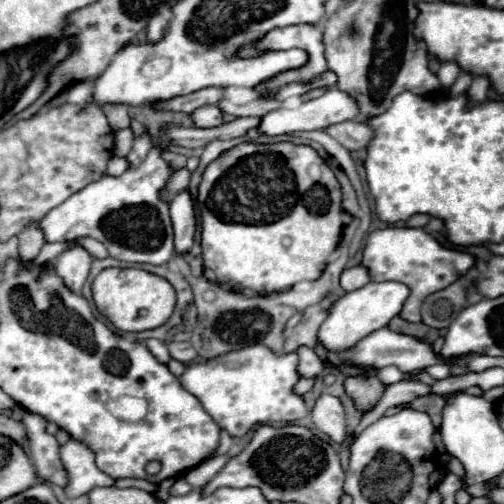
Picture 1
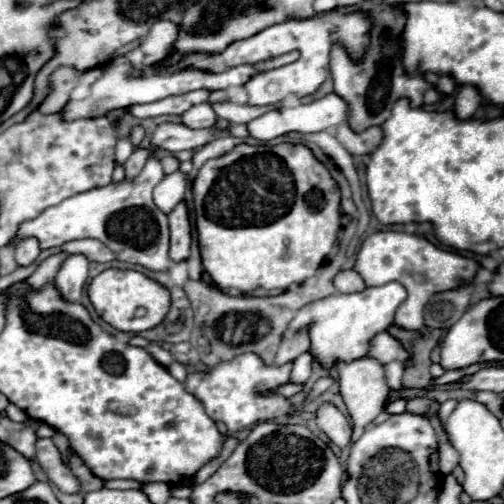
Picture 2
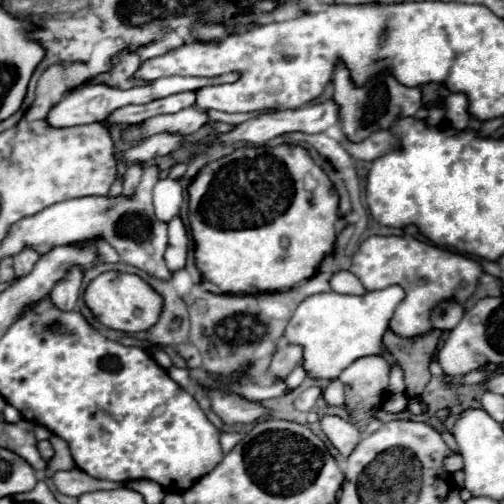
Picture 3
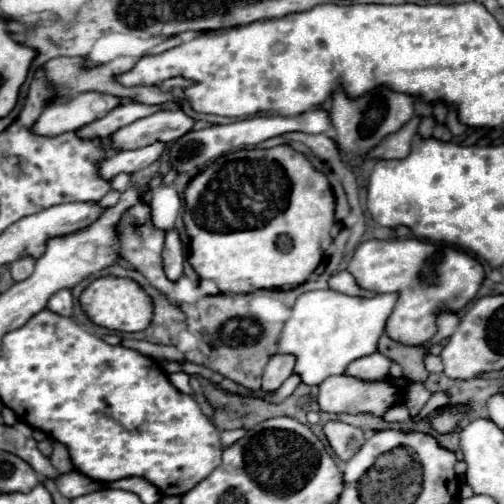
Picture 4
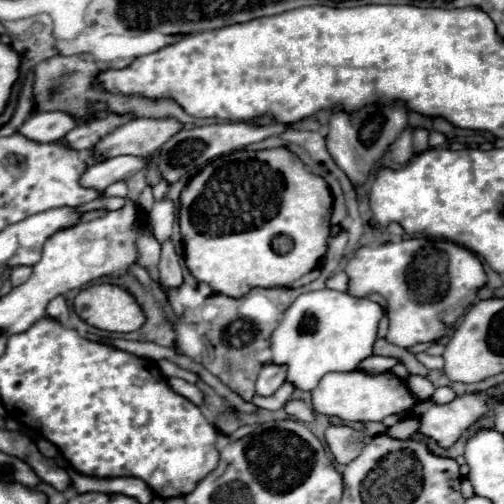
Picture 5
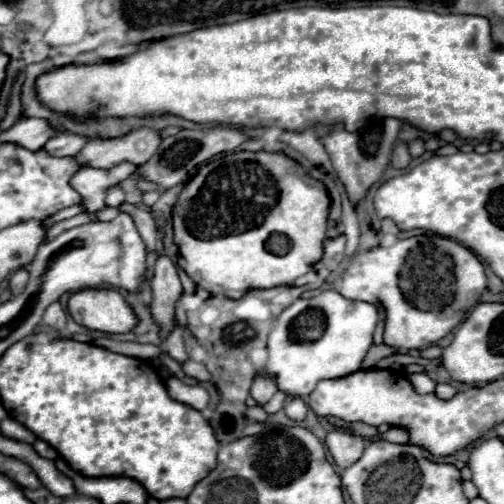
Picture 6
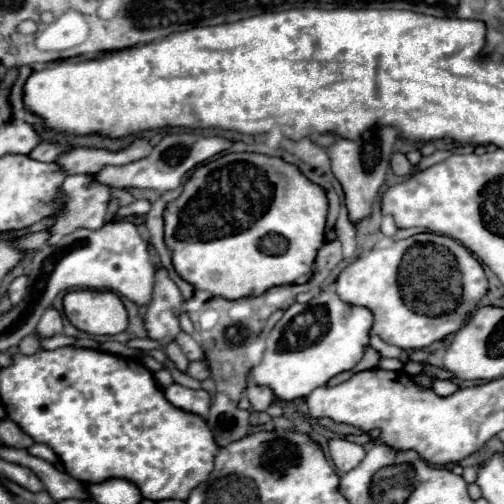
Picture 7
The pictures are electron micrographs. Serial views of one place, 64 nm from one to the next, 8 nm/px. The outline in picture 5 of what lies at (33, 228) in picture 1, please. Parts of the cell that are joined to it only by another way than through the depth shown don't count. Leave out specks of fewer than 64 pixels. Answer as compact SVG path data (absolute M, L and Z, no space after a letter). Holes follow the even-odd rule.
M14 266L14 268L12 268L12 274L10 274L12 286L24 284L24 280L28 280L30 274L32 274L32 266Z

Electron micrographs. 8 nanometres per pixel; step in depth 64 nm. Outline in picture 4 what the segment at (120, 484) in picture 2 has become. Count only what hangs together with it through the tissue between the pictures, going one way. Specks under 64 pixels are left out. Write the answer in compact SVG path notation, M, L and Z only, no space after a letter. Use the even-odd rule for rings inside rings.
M78 470L68 472L68 474L60 474L54 482L56 482L58 490L60 490L66 498L78 498L78 496L82 496L82 494L90 494L90 492L96 492L96 490L106 488L104 482L94 482L92 478L84 476L84 474L78 472Z

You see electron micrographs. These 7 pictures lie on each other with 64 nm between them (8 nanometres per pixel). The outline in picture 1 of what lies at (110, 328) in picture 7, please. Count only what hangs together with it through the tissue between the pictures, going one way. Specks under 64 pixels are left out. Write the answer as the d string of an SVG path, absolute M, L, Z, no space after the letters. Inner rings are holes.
M106 268L96 276L92 292L98 310L118 330L126 332L142 332L162 326L172 316L176 306L174 286L166 278L150 274L140 268Z

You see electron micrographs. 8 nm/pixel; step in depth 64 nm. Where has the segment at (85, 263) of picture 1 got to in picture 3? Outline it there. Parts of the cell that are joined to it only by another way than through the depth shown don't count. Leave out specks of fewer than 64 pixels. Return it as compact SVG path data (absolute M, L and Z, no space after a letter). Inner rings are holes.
M72 266L66 272L66 276L54 284L54 288L50 292L52 300L56 300L56 304L60 304L60 308L74 310L76 308L76 302L80 298L82 278L84 278L84 270L78 268L78 266Z

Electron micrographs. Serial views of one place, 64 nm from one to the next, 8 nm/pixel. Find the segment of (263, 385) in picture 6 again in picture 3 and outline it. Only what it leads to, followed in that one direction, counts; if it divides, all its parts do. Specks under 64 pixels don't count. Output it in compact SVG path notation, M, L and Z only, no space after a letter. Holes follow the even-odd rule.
M282 342L280 348L276 350L274 358L272 358L270 374L272 374L276 380L284 380L300 360L302 360L302 346Z

